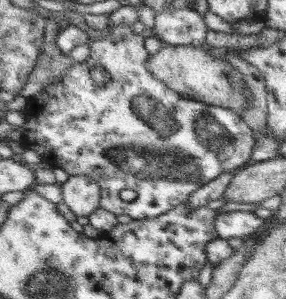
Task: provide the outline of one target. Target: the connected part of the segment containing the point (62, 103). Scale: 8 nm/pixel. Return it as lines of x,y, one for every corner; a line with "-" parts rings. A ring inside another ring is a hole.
126,24
112,26
108,27
107,30
107,32
112,33
110,36
102,38
102,40
89,39
88,45
91,47
91,54
86,61
75,63
75,66
71,67
71,70
67,73
62,83
47,87
42,94
36,97
38,101
38,105
36,105
38,116
28,118
28,122
25,125
18,127
18,130
22,133
25,148
33,149
46,162
64,169
70,176
87,175
94,178
102,186
101,207
106,208
108,211
113,211
118,215
129,215
133,219
160,217
172,211
175,207
181,205
181,203
189,203
191,195
201,189
202,186
220,178
221,175
244,169
252,163
254,150
259,140
258,133
242,115
236,111
232,111
230,108
210,105
210,103
204,103
200,99
190,99
189,95
178,93
169,84
159,80
158,76
155,76
154,72
149,68
151,54
146,49
146,37
142,34
136,34
132,26
-
96,67
103,67
110,73
111,80
107,84
98,84
92,79
92,69
96,69
-
124,189
133,189
136,191
138,193
137,198
132,201
124,201
122,195
120,195

